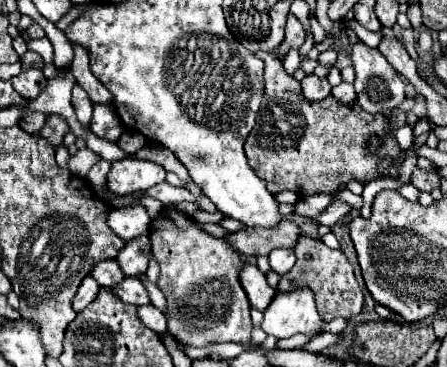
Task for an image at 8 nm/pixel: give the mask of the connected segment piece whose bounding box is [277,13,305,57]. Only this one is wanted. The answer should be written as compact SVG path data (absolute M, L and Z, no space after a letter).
M289 13L287 27L285 27L285 41L283 41L283 45L277 51L281 53L281 57L285 57L291 47L301 47L303 41L305 41L303 25L301 25L301 21L293 13Z

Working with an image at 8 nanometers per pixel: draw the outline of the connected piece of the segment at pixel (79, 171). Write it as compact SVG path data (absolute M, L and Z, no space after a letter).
M81 149L81 151L77 151L77 153L71 157L71 173L73 173L73 175L79 175L79 177L85 177L87 171L89 171L95 163L99 163L99 161L101 161L101 157L99 157L97 153L93 153L93 151L89 151L89 149Z

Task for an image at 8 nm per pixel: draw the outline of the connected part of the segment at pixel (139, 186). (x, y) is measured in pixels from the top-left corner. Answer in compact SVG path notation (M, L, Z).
M123 159L113 161L113 167L107 175L107 185L117 195L127 195L133 191L145 191L161 181L165 181L165 169L141 159Z

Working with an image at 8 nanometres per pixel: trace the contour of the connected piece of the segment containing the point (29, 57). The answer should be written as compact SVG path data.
M27 51L23 57L21 57L21 63L25 63L25 65L31 65L31 67L35 67L35 69L45 69L45 61L43 61L43 57L39 55L39 53L35 53L35 51Z

